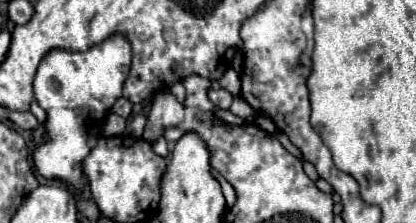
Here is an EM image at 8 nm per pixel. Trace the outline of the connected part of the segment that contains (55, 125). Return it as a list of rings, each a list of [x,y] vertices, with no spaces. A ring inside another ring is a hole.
[[[113,35],[85,53],[55,49],[43,57],[33,79],[39,105],[47,111],[45,129],[49,139],[35,149],[33,163],[45,179],[61,179],[81,189],[81,163],[99,141],[103,119],[121,97],[123,83],[131,67],[131,45],[121,35]]]

